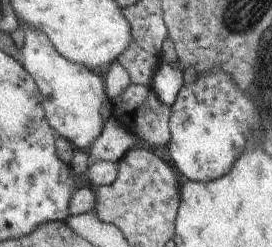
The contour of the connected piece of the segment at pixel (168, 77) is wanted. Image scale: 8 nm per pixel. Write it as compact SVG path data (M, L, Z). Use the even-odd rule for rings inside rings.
M162 60L160 69L157 70L151 88L155 90L157 96L166 104L172 107L178 98L178 94L184 85L183 70L178 61L171 66L168 61Z

